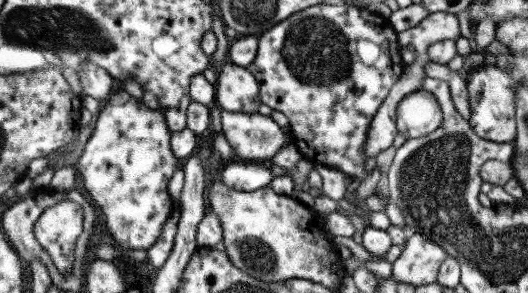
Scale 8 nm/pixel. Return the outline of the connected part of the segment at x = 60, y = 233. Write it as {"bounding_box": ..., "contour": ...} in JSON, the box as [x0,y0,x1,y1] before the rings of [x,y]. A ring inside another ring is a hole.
{"bounding_box":[32,200,83,277],"contour":[[[70,200],[58,202],[45,208],[35,221],[32,232],[40,248],[48,253],[50,261],[58,274],[67,277],[72,269],[72,256],[74,256],[74,243],[82,232],[83,210],[80,205]]]}

